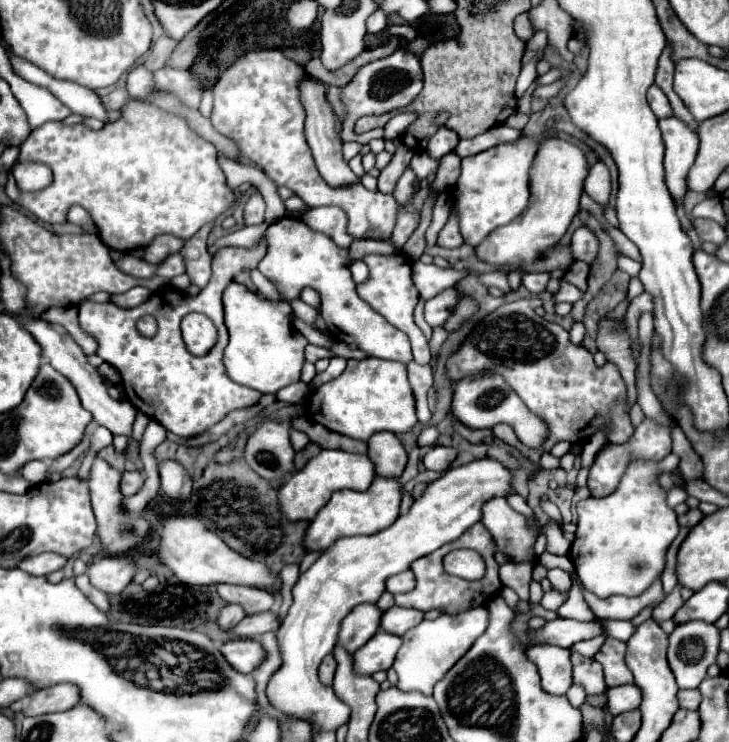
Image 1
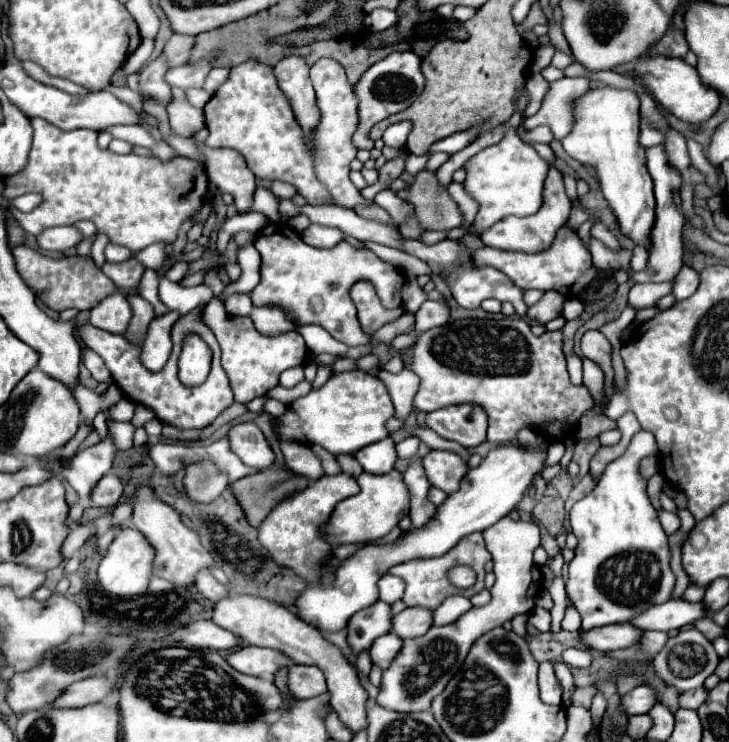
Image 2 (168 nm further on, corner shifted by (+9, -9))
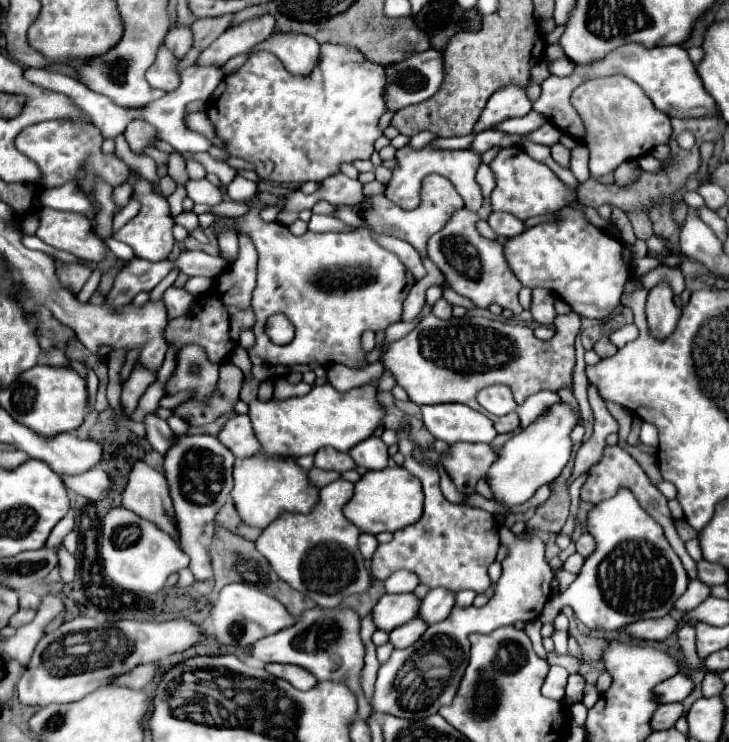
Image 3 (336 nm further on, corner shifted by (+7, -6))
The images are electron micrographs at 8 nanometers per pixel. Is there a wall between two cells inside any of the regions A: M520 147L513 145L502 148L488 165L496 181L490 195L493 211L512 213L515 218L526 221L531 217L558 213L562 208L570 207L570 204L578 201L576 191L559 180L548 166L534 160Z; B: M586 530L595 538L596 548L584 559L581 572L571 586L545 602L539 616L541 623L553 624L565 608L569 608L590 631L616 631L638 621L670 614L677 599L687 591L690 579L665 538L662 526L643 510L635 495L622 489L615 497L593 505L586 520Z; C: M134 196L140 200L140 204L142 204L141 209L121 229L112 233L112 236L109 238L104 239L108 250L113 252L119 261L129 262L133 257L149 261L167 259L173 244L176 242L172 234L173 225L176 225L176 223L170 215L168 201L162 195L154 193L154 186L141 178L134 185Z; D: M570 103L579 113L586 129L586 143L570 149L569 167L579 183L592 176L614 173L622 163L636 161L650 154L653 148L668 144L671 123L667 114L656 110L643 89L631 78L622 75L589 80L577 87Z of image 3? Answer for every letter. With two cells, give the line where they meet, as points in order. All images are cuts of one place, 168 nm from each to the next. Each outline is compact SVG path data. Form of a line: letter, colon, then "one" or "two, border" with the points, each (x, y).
A: one
B: one
C: two, border (111, 236), (127, 244), (136, 256)
D: two, border (585, 144), (589, 153), (587, 167), (590, 176)

